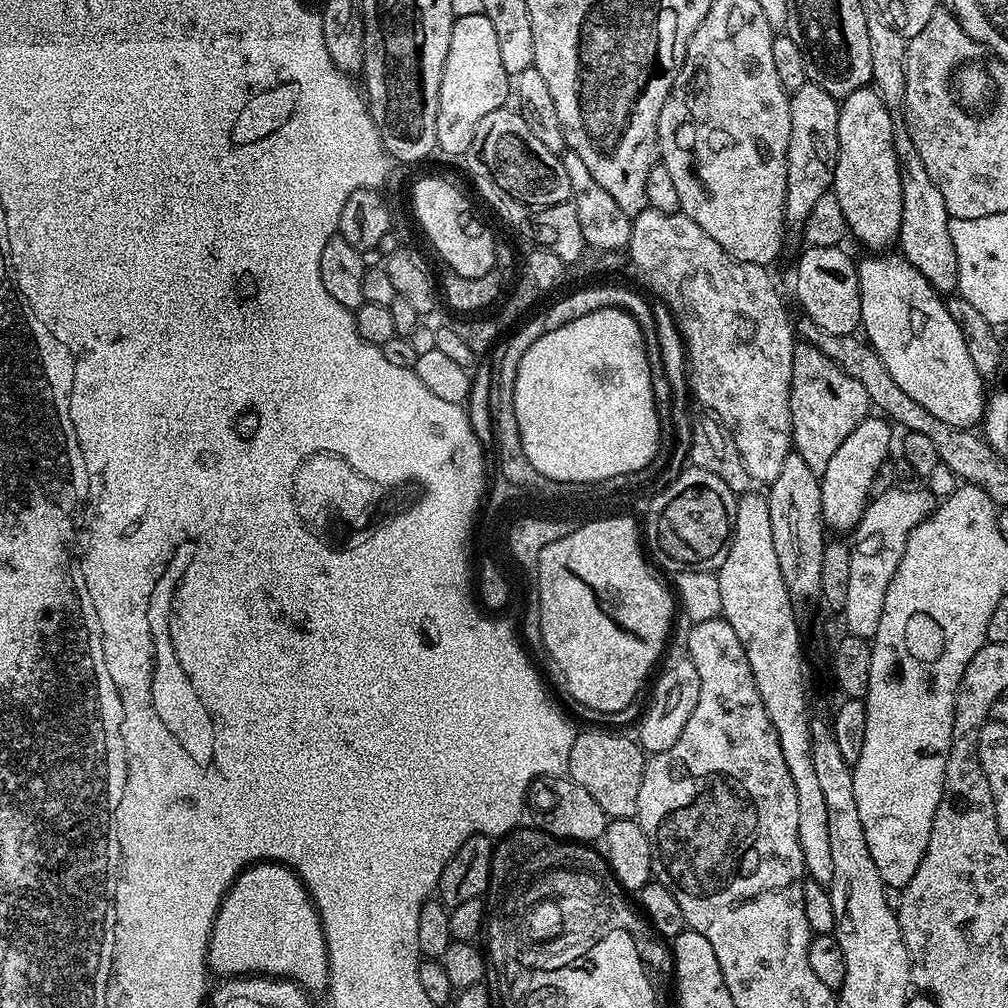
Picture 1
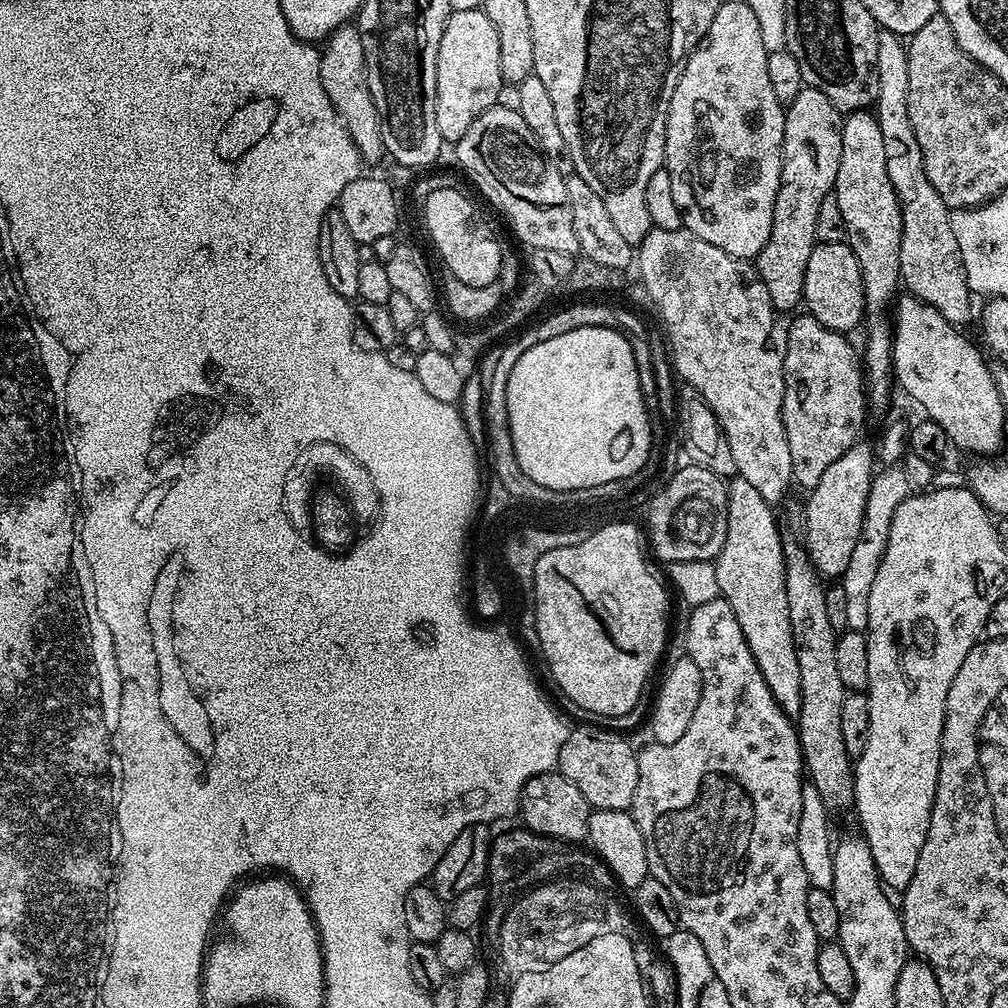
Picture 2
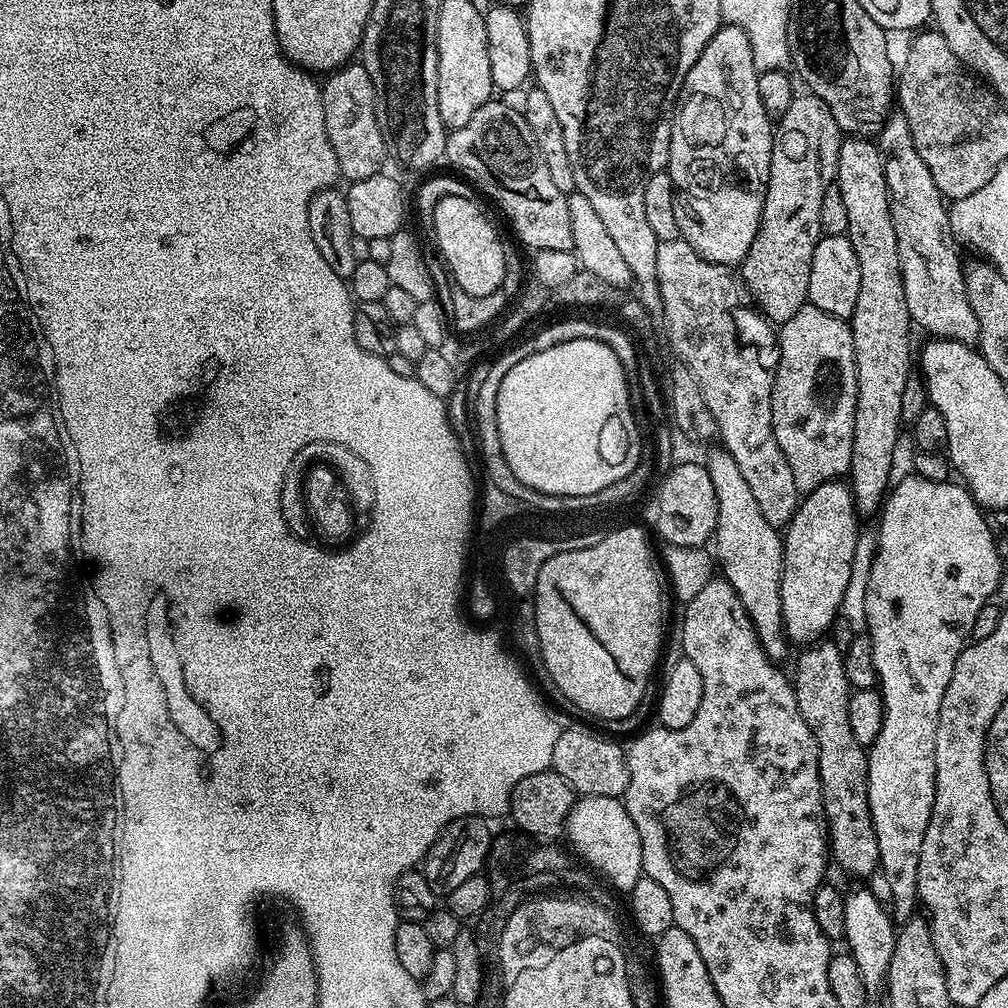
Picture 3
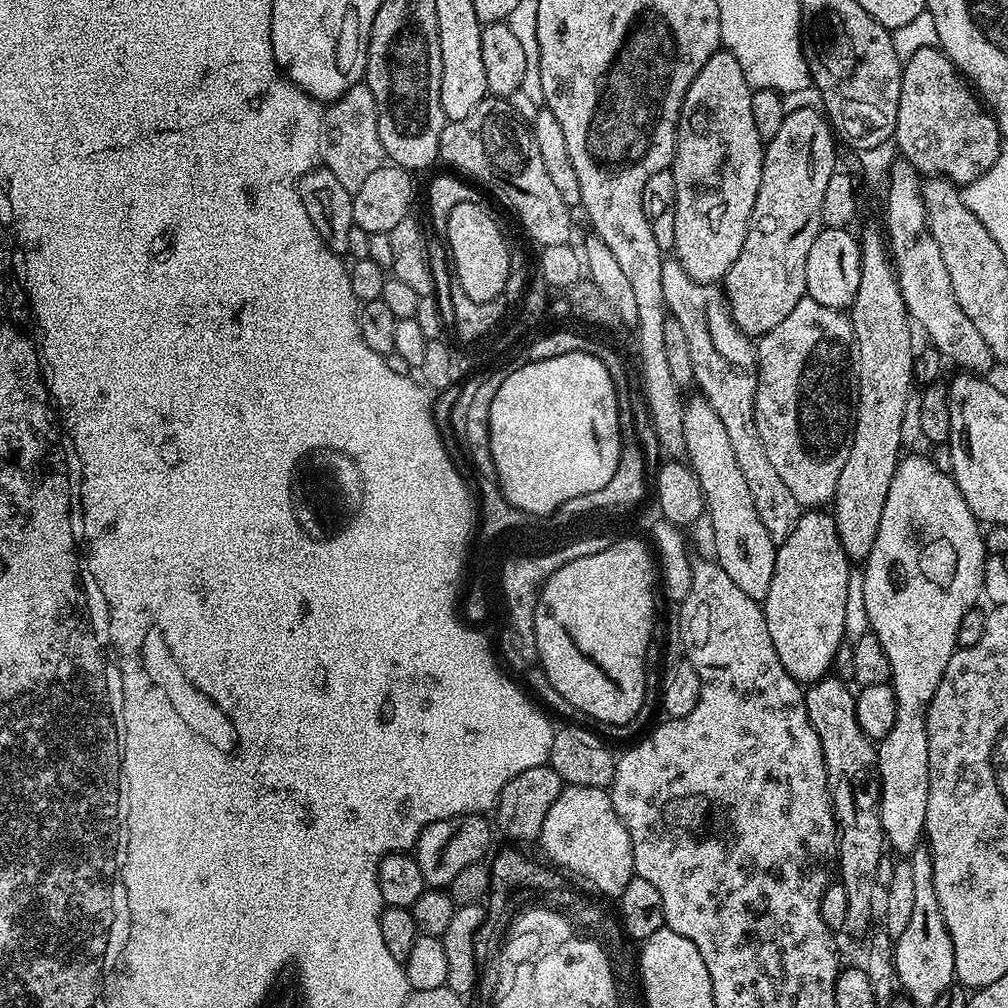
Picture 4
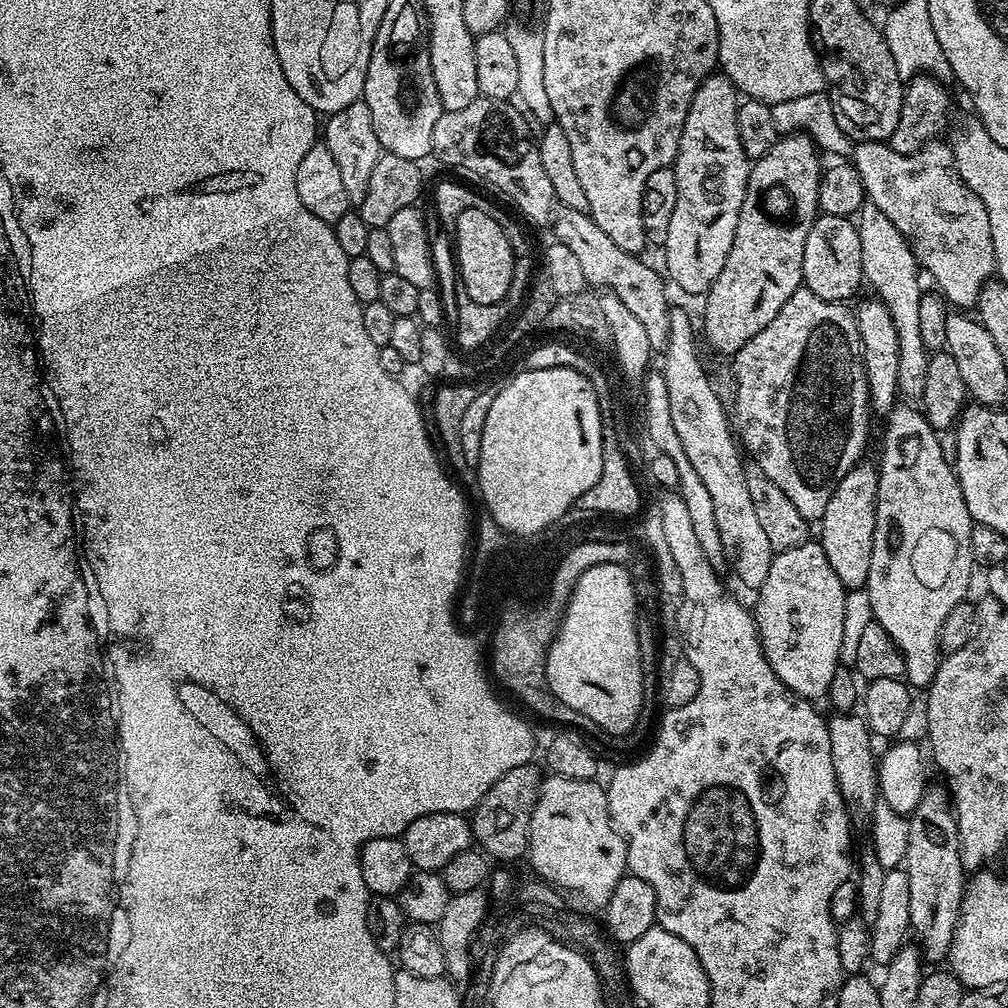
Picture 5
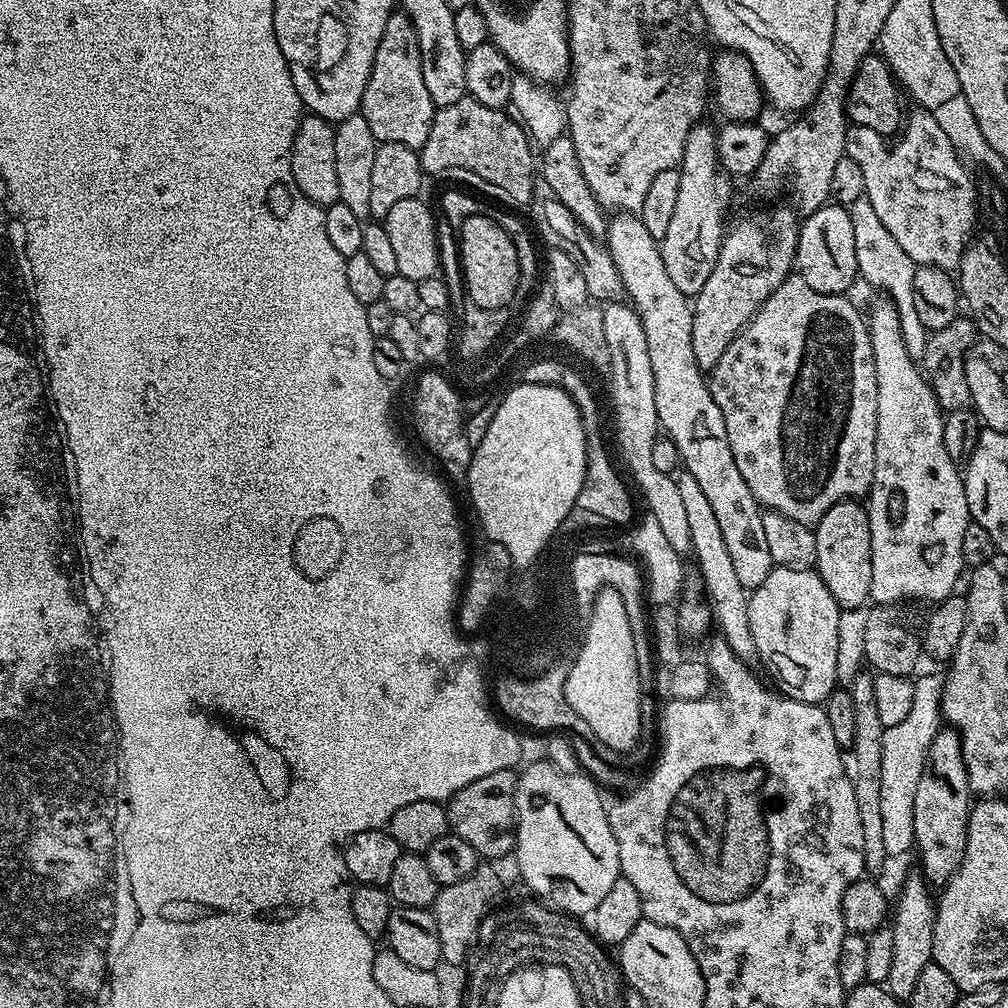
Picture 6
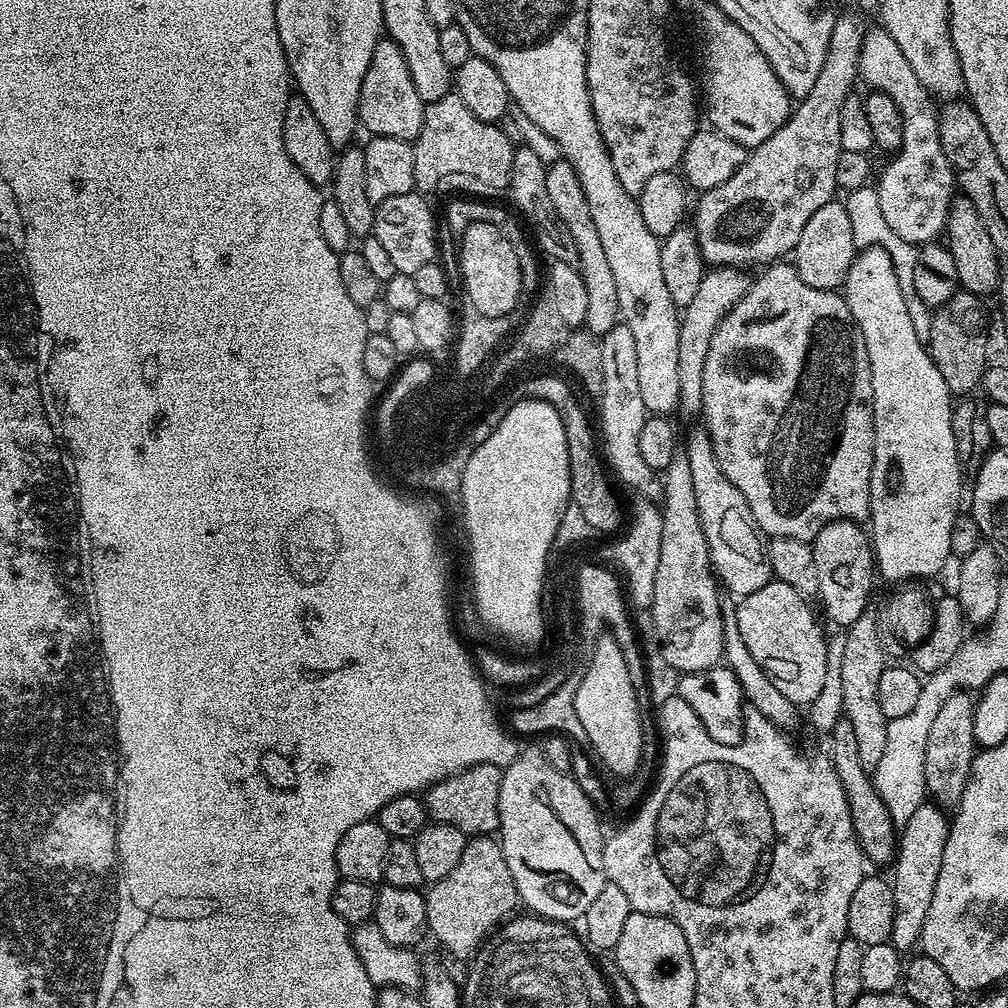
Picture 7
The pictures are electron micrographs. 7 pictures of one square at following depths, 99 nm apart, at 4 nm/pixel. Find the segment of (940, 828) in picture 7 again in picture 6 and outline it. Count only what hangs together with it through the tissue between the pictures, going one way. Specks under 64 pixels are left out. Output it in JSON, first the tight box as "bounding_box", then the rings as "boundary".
{"bounding_box":[886,875,936,1001],"boundary":[[[923,875],[908,876],[900,888],[900,897],[894,900],[894,907],[890,912],[890,927],[894,938],[894,954],[890,961],[890,974],[886,981],[888,993],[895,1000],[911,1001],[914,986],[922,970],[932,963],[934,950],[934,922],[936,921],[936,900],[928,891],[930,885]]]}

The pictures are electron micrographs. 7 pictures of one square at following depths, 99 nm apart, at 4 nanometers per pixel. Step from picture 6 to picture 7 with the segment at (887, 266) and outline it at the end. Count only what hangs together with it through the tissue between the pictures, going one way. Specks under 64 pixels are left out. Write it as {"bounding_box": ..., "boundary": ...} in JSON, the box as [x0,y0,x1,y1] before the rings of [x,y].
{"bounding_box":[842,186,933,342],"boundary":[[[865,186],[847,193],[842,203],[846,214],[850,214],[850,230],[854,230],[854,242],[857,249],[862,248],[884,248],[886,254],[890,254],[890,262],[894,262],[894,274],[898,274],[898,282],[902,286],[902,298],[906,302],[906,310],[910,313],[910,322],[914,322],[914,334],[927,342],[930,338],[930,322],[932,321],[933,309],[918,298],[918,290],[914,290],[914,266],[916,265],[917,245],[906,242],[890,230],[886,217],[882,215],[882,202],[880,193],[875,187]]]}

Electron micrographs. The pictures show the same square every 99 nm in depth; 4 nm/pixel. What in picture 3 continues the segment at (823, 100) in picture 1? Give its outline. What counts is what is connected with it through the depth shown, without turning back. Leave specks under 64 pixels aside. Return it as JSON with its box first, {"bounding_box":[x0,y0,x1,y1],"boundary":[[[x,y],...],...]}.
{"bounding_box":[738,94,842,325],"boundary":[[[811,94],[793,95],[790,110],[778,118],[774,128],[772,157],[770,158],[770,178],[766,190],[766,202],[762,206],[762,218],[758,226],[758,234],[746,254],[743,264],[739,265],[738,275],[755,307],[759,309],[765,320],[773,325],[785,324],[803,304],[808,303],[808,287],[810,286],[810,262],[814,258],[816,243],[820,241],[820,215],[822,214],[822,197],[836,179],[838,154],[842,133],[838,122],[834,122],[834,114],[830,114],[830,106],[822,102],[822,98]]]}

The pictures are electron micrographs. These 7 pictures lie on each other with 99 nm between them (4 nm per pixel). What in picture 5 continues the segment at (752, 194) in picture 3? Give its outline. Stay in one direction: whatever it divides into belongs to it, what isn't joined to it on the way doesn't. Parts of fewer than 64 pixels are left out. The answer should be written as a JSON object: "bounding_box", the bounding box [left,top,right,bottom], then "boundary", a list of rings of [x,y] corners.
{"bounding_box":[662,74,750,293],"boundary":[[[713,74],[701,80],[682,126],[680,145],[674,161],[678,178],[678,202],[674,202],[674,215],[670,218],[670,230],[666,234],[662,252],[664,264],[668,267],[667,279],[671,283],[673,280],[684,292],[707,293],[714,278],[722,274],[722,266],[726,266],[726,254],[730,254],[730,246],[734,246],[738,214],[742,210],[742,198],[746,198],[750,167],[750,157],[745,154],[740,137],[737,107],[738,93],[731,80],[723,74]]]}

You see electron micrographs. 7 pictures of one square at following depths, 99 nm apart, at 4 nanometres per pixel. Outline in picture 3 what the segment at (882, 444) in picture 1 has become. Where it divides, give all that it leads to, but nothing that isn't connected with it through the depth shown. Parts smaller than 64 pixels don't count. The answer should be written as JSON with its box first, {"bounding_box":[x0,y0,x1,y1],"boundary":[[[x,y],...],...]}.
{"bounding_box":[782,479,862,646],"boundary":[[[843,479],[831,480],[801,499],[791,522],[786,526],[782,539],[784,542],[784,569],[782,570],[782,618],[793,645],[807,646],[819,641],[831,629],[832,623],[841,611],[846,586],[850,582],[850,570],[854,562],[854,550],[862,533],[856,525],[858,513],[852,489]]]}

